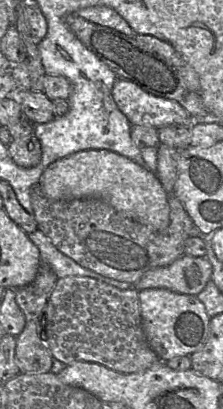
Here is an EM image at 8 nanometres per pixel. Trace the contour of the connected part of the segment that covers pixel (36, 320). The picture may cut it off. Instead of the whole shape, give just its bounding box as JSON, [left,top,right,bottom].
[16,261,59,374]

